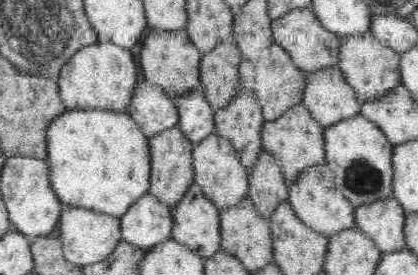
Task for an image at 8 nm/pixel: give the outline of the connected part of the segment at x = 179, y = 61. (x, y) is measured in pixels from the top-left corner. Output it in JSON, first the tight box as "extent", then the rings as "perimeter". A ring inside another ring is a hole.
{"extent":[139,28,202,97],"perimeter":[[[159,28],[147,29],[141,41],[139,51],[139,67],[145,82],[164,89],[164,92],[173,97],[199,87],[199,64],[202,53],[193,46],[185,29],[165,31]]]}

